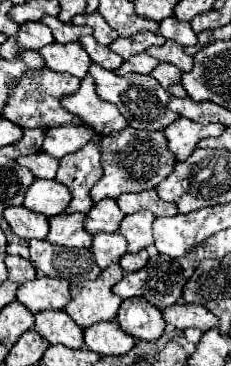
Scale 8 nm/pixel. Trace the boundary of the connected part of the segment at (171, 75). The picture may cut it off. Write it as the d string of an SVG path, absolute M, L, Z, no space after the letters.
M159 63L151 75L161 83L161 87L165 87L173 97L187 97L185 89L181 87L181 71L177 67L173 67L171 63Z

